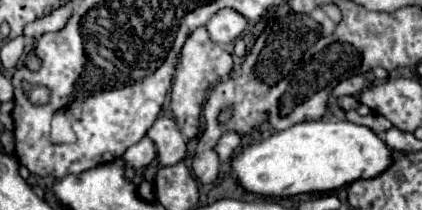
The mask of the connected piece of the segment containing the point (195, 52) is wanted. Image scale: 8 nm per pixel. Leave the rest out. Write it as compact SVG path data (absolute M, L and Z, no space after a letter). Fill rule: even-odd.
M198 27L184 43L178 65L176 65L176 75L174 75L174 83L172 83L172 93L170 93L170 113L172 119L176 121L178 131L186 137L186 139L196 139L198 137L198 129L200 129L200 111L202 111L202 103L204 97L212 85L212 81L222 79L224 75L228 75L232 71L232 55L226 53L220 45L212 43L206 29Z

